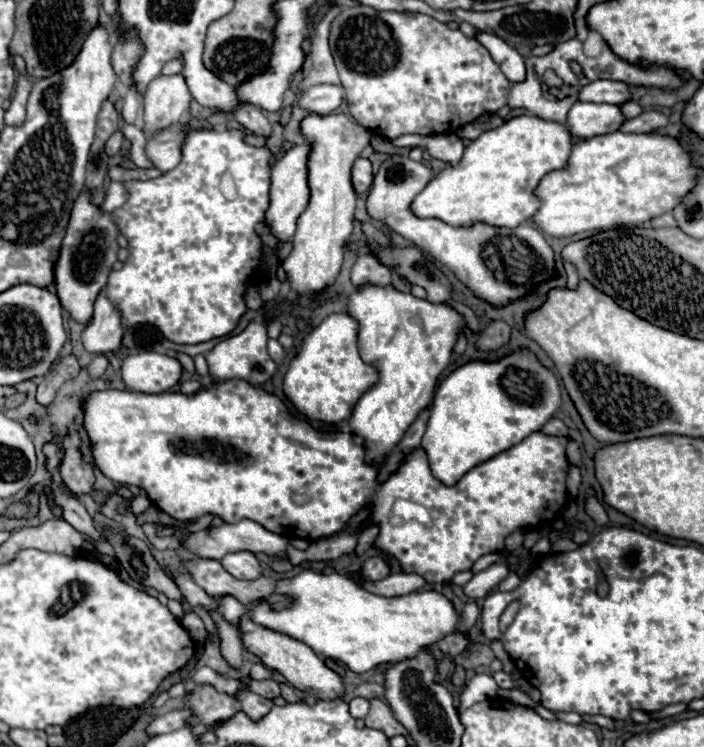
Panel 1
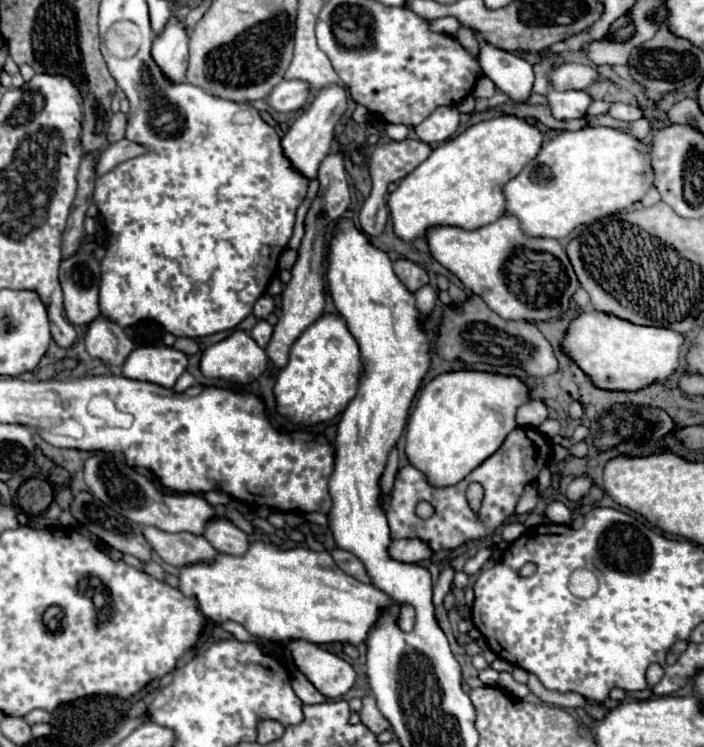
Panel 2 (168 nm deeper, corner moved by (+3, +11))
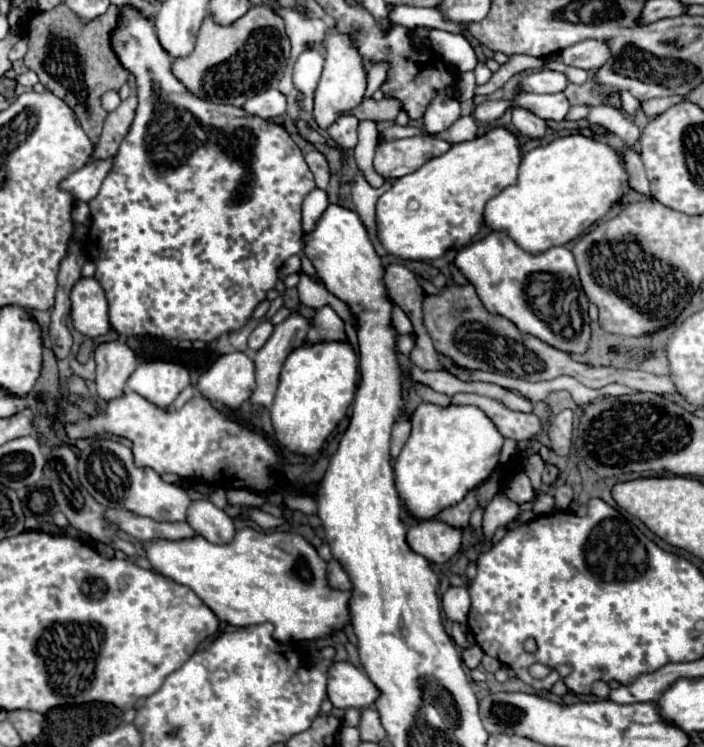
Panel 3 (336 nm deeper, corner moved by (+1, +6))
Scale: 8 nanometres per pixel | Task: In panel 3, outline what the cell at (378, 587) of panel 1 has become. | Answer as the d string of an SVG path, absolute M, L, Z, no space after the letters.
M331 560L327 564L327 580L337 590L351 590L353 588L353 584L349 580L349 574L343 570L341 562L337 562L337 560Z

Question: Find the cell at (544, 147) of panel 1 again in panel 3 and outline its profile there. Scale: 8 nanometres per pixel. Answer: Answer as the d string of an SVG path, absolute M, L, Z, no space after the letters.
M491 128L469 142L453 144L443 156L431 158L417 172L393 182L377 202L379 240L401 260L433 260L447 250L467 246L485 224L485 204L505 186L517 182L521 142L507 128Z

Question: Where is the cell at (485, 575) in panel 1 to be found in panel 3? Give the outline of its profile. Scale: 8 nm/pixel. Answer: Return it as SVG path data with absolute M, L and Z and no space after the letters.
M451 586L445 594L443 594L443 610L447 614L447 618L459 624L467 624L467 616L469 616L469 594L465 590L465 586Z

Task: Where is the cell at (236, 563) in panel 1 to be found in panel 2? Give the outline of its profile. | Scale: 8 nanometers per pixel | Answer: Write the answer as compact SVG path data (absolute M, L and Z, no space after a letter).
M217 515L207 523L203 537L217 551L229 553L229 555L243 555L247 551L247 545L249 545L247 535L223 515Z

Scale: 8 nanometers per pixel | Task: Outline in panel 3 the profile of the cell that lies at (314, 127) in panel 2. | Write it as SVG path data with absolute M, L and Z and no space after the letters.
M333 34L327 38L325 46L327 46L327 56L319 86L315 90L315 108L313 108L313 120L321 130L327 130L339 116L343 116L343 112L357 108L365 94L363 62L361 56L357 54L357 48L353 48L351 38L345 34Z

